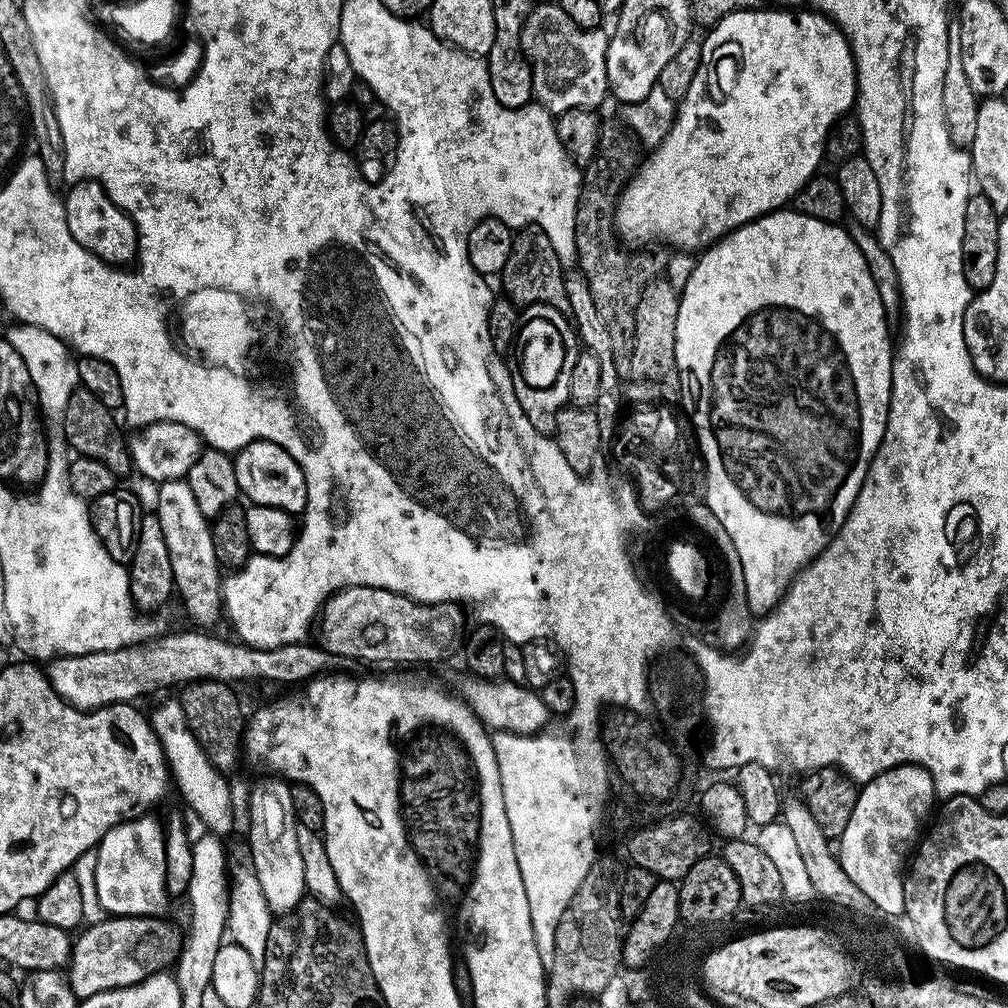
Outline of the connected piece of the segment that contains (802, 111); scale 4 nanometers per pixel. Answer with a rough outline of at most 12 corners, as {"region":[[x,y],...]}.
{"region":[[819,10],[711,25],[616,203],[707,250],[795,201],[856,102]]}

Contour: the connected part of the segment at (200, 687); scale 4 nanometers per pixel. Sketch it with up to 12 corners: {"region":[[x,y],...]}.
{"region":[[193,680],[178,703],[206,758],[242,760],[246,711],[221,680]]}

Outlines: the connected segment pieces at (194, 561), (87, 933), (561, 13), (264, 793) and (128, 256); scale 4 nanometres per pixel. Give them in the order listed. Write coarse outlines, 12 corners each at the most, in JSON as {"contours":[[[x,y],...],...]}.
{"contours":[[[187,479],[161,480],[175,595],[197,625],[222,616],[209,517]],[[106,916],[75,937],[77,1001],[134,986],[179,957],[154,916]],[[537,3],[520,31],[553,115],[608,96],[609,33]],[[264,774],[246,839],[273,914],[306,896],[289,781]],[[96,180],[63,197],[74,241],[131,265],[138,234]]]}

